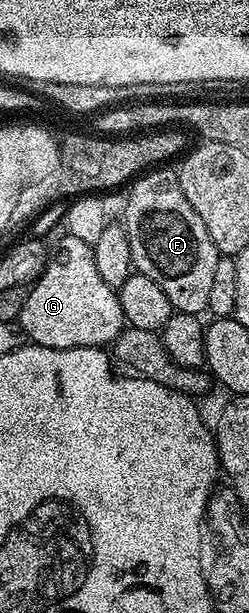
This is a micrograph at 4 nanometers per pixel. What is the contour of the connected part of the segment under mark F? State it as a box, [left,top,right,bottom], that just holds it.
[122,168,222,316]

